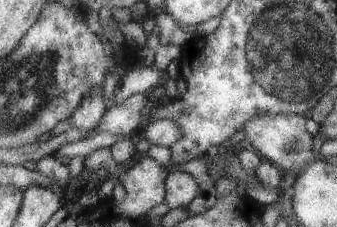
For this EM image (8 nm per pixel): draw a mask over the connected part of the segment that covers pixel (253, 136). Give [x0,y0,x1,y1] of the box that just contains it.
[241,112,319,173]

